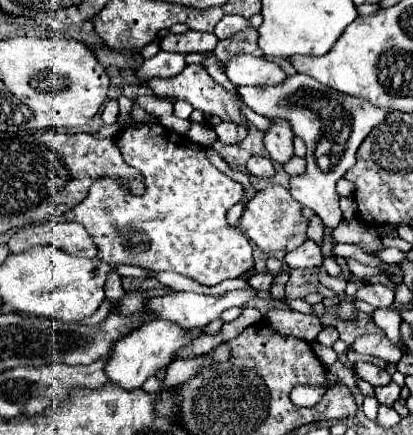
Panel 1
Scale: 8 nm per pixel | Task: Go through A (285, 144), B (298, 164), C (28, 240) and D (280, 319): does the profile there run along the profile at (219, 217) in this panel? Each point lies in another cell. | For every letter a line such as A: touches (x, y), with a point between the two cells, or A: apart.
A: apart
B: apart
C: touches (88, 235)
D: apart

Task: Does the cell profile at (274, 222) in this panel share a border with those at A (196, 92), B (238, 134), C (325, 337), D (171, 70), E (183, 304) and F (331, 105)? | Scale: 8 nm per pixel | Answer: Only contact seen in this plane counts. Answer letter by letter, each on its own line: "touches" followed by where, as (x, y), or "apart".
A: apart
B: apart
C: apart
D: apart
E: apart
F: touches (295, 198)

